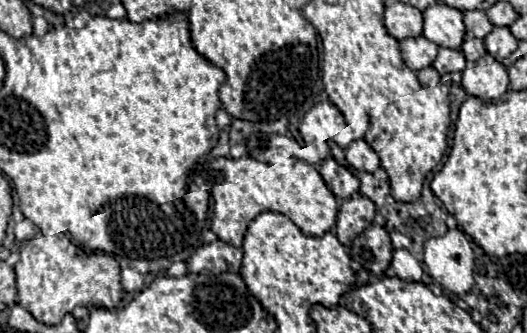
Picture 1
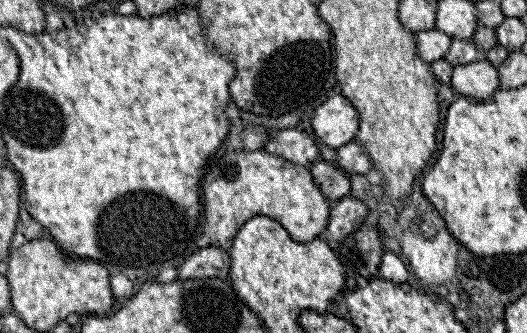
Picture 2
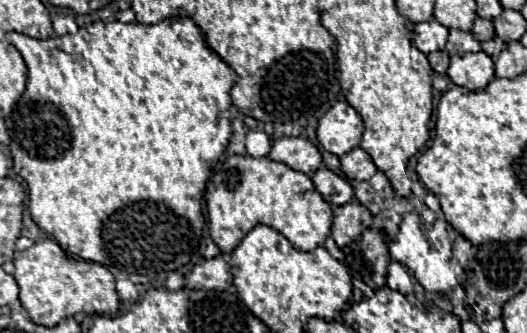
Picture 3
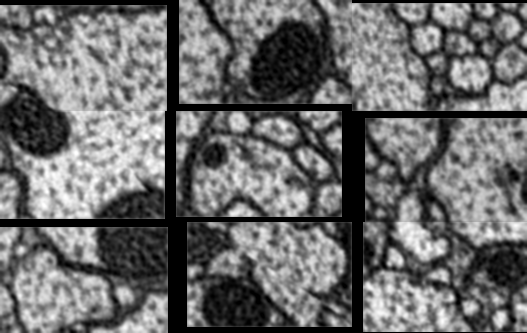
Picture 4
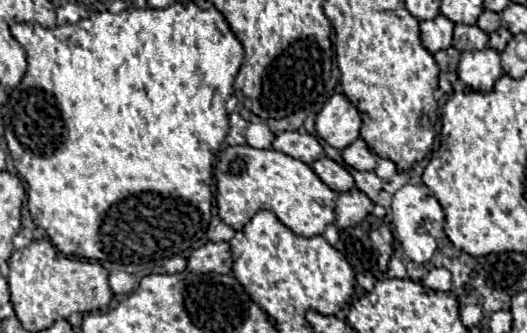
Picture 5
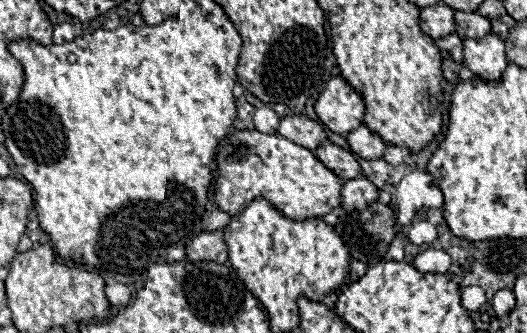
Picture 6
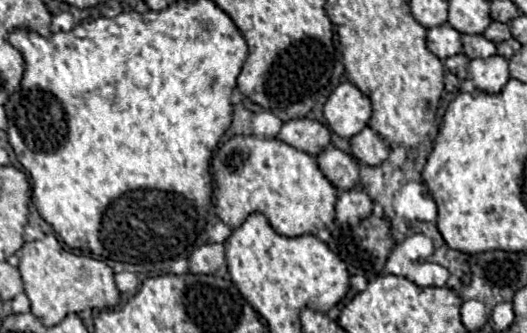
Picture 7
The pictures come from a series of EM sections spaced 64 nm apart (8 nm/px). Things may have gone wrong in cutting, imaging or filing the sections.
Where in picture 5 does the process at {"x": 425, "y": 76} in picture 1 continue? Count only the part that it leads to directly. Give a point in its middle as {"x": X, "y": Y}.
{"x": 449, "y": 59}

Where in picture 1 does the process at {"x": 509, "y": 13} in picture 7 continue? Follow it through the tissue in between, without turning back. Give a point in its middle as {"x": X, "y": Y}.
{"x": 478, "y": 26}

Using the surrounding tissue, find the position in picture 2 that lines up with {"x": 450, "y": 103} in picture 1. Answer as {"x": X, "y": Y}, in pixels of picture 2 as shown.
{"x": 438, "y": 104}

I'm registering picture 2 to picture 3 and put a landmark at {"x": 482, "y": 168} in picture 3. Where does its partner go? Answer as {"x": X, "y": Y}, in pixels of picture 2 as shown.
{"x": 488, "y": 185}

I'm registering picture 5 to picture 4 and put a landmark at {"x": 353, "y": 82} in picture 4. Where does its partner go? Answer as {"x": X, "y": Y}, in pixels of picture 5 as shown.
{"x": 360, "y": 89}

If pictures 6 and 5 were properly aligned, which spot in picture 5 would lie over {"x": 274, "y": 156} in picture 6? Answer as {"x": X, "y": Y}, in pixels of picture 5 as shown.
{"x": 273, "y": 169}

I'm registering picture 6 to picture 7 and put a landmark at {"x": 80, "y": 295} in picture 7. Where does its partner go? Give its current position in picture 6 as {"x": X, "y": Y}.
{"x": 67, "y": 307}

